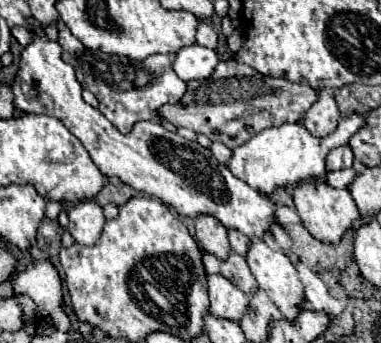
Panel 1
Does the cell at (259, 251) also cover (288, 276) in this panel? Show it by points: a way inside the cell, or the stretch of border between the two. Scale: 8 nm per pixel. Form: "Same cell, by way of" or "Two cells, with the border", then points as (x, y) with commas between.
Same cell, by way of (271, 269)

